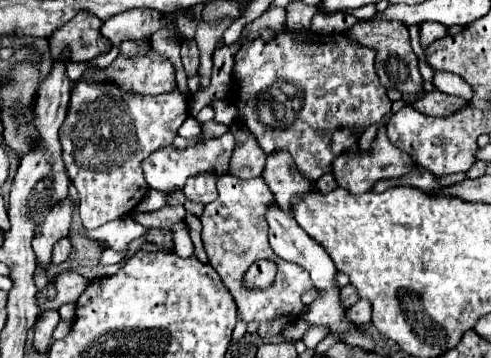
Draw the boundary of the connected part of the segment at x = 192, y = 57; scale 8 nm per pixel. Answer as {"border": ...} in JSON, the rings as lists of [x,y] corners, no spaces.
{"border":[[[193,39],[183,40],[181,44],[181,61],[187,76],[191,77],[199,68],[199,49]]]}

